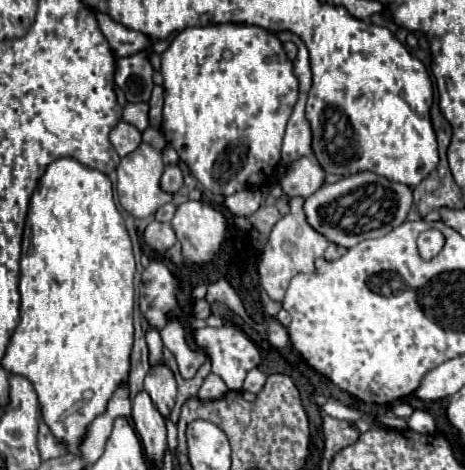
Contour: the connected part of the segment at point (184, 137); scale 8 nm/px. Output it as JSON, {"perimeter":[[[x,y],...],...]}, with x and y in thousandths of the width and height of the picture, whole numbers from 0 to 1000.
{"perimeter":[[[484,49],[484,53],[449,53],[449,57],[406,57],[394,62],[372,91],[363,96],[363,104],[346,117],[346,155],[351,155],[351,287],[359,296],[359,304],[385,326],[385,334],[402,347],[411,372],[419,372],[428,381],[432,394],[445,394],[441,402],[449,402],[462,415],[501,415],[518,402],[540,402],[540,398],[561,398],[566,389],[574,389],[587,368],[591,355],[600,347],[604,334],[604,304],[609,304],[609,279],[613,266],[622,257],[622,236],[630,232],[630,219],[639,215],[639,168],[630,160],[626,147],[626,130],[617,126],[604,87],[591,74],[578,74],[574,62],[566,57],[548,57],[548,53],[501,53],[501,49]]]}

